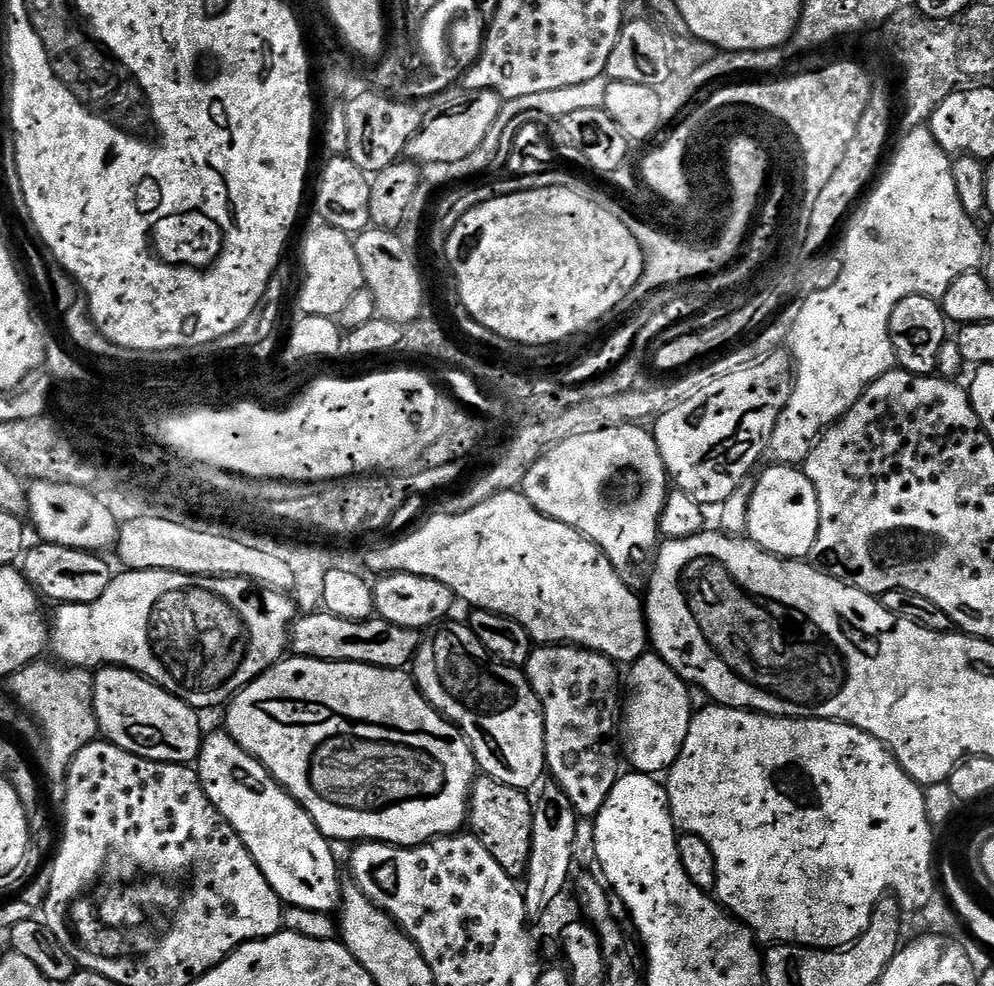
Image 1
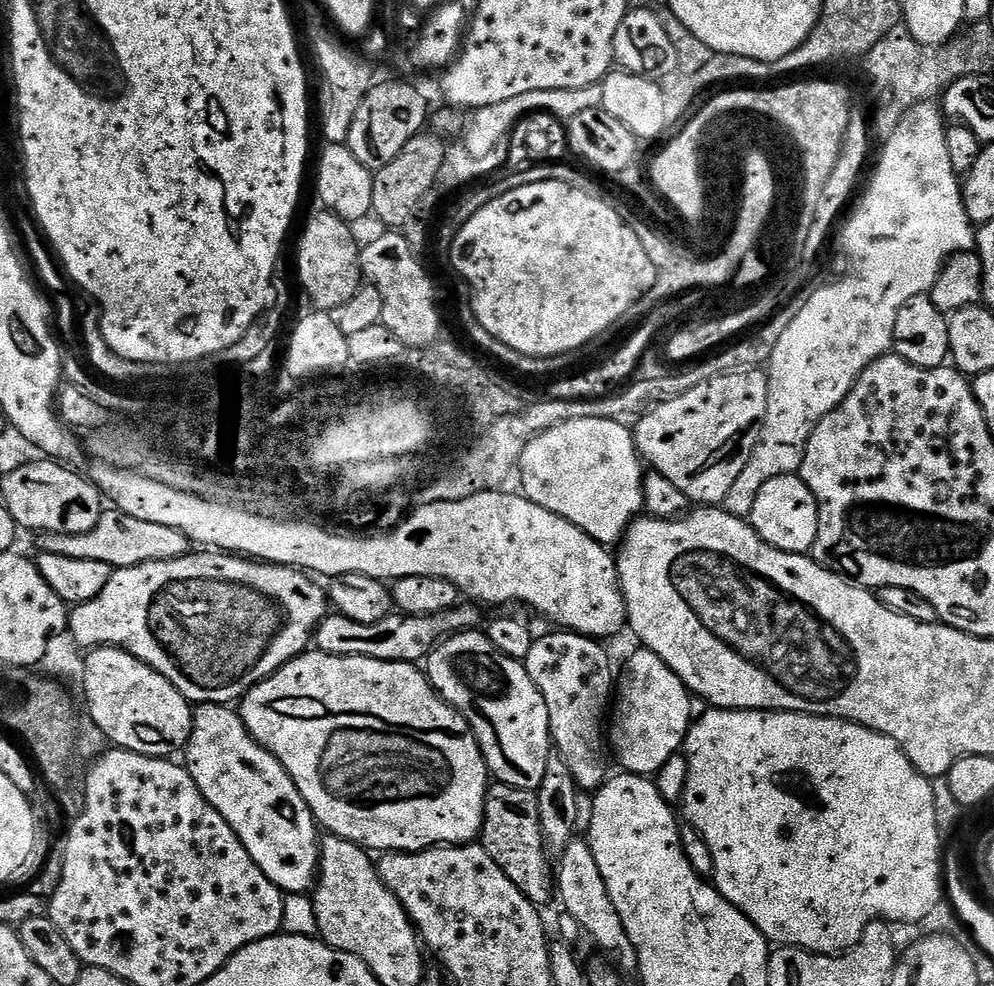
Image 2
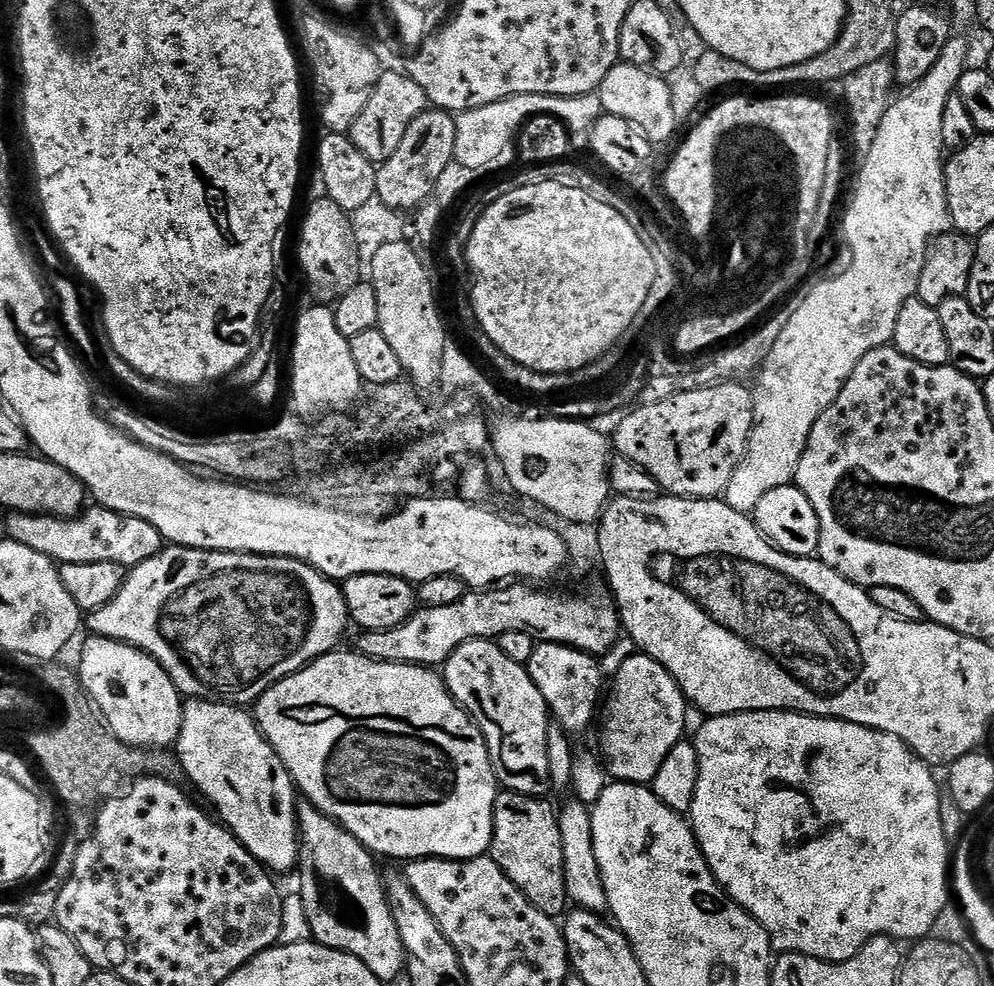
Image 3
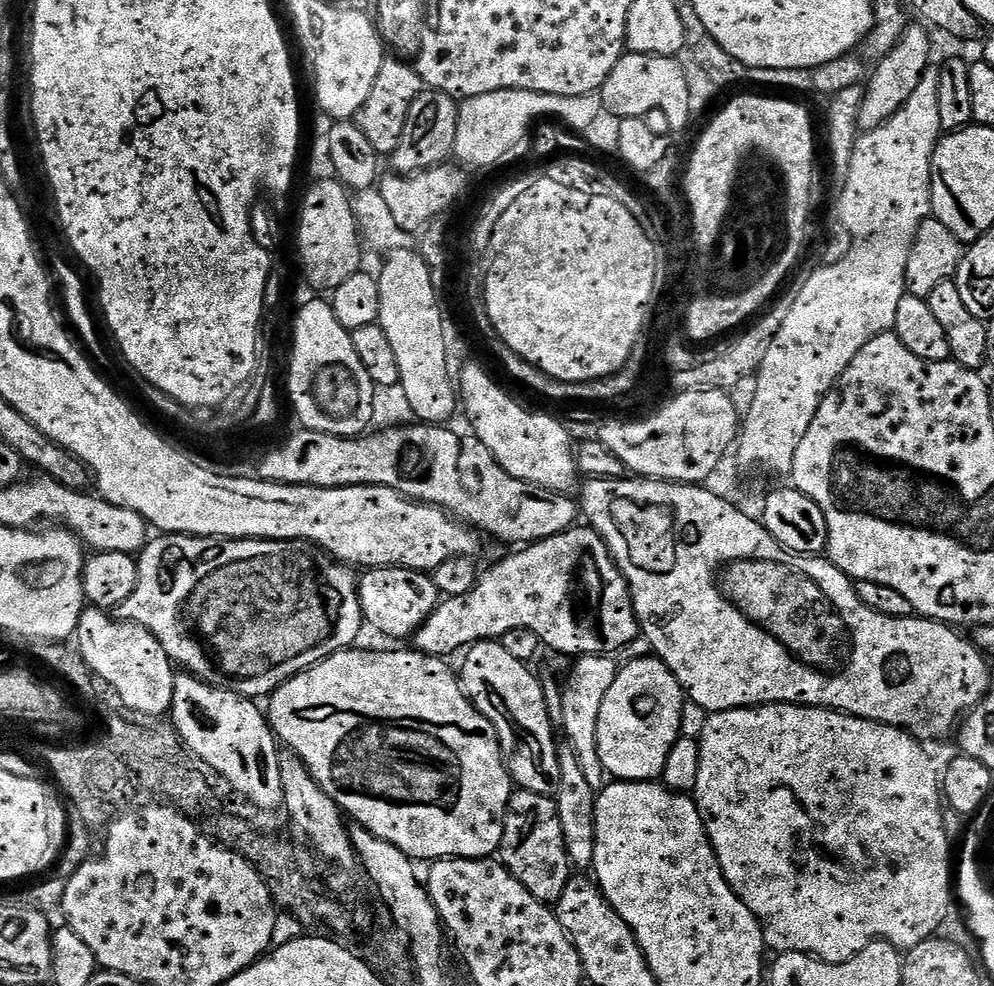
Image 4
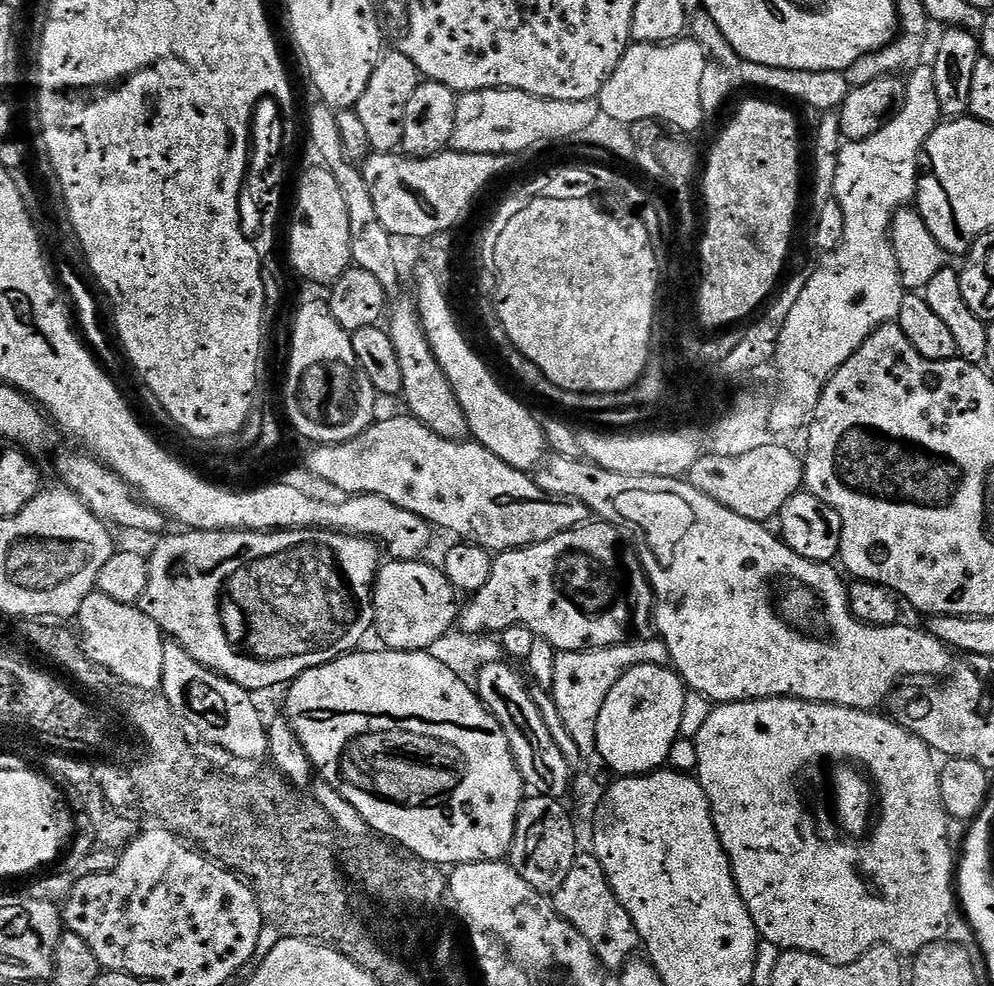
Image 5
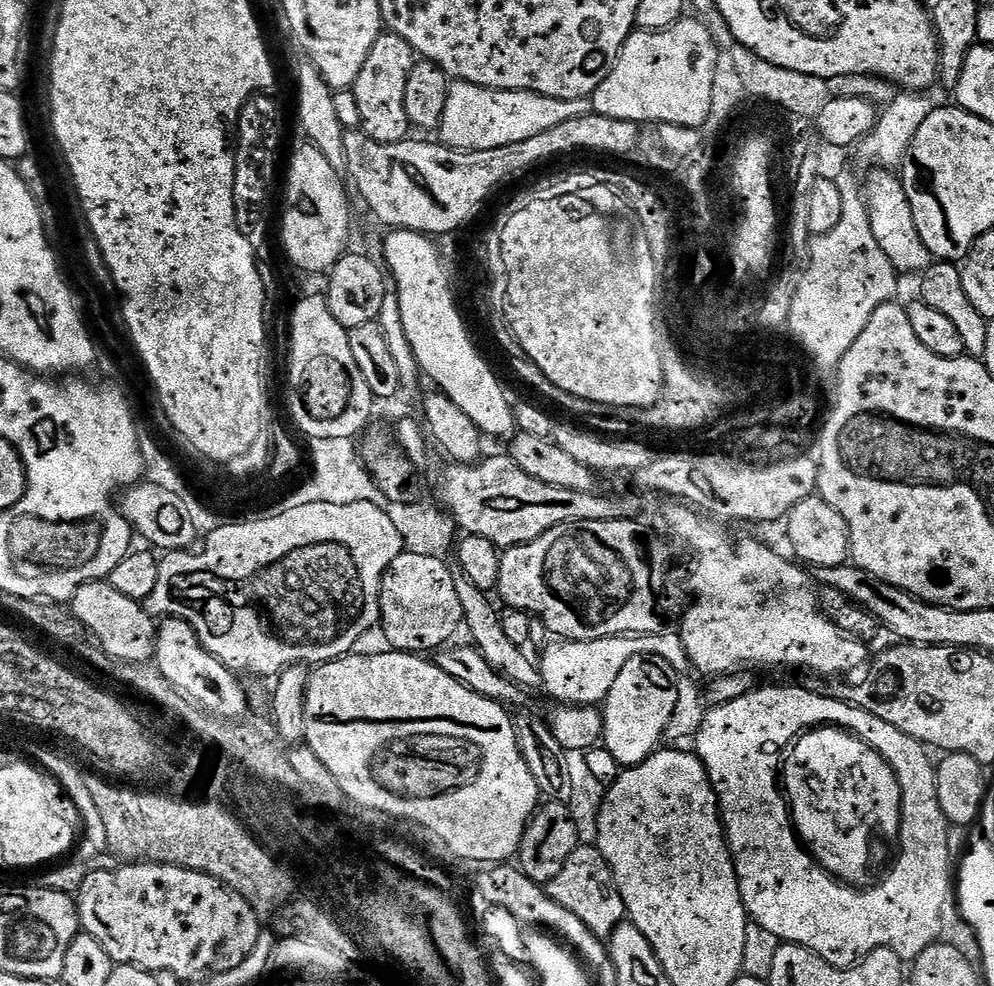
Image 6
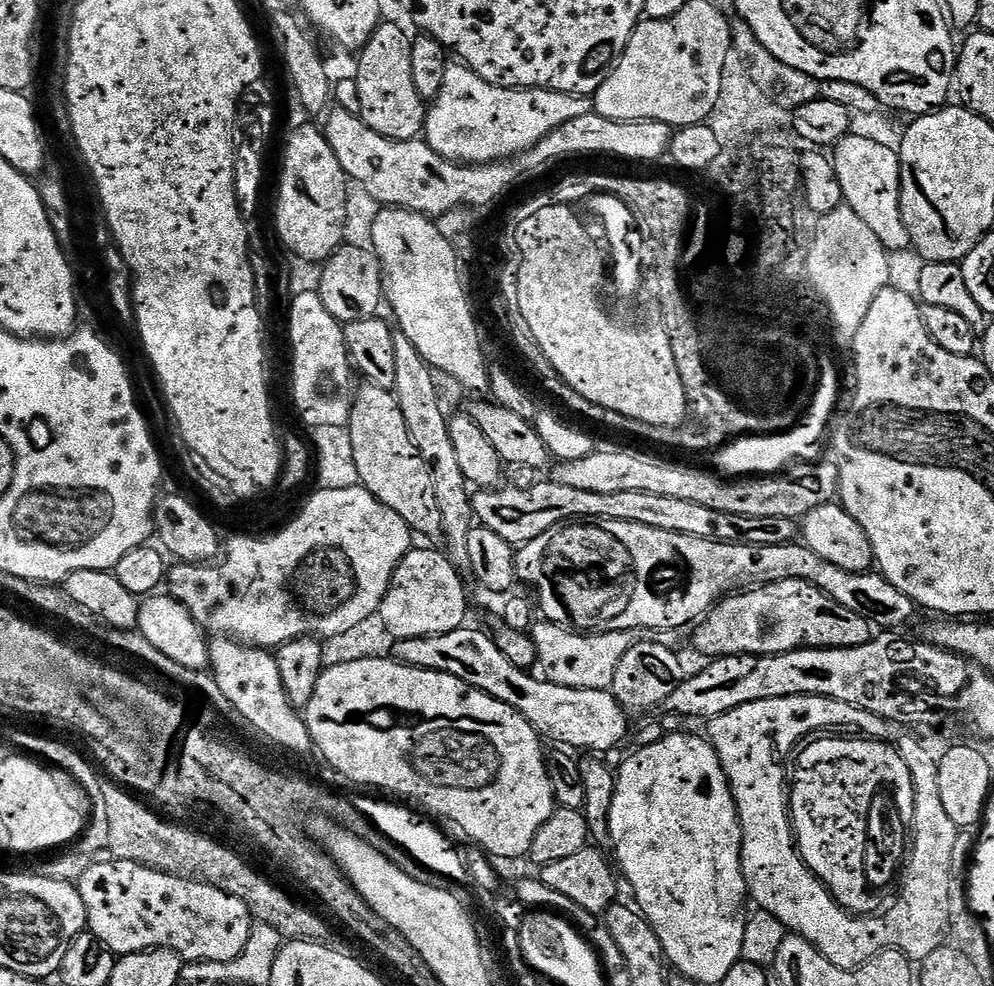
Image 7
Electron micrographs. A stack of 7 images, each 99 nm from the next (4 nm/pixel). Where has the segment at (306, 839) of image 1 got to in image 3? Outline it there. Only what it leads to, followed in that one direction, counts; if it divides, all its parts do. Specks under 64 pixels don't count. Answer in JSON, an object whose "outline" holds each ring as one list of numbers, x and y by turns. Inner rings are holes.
{"outline":[[189,699,184,706,182,730,176,739,174,752,182,772,216,807,215,815,229,832,240,839,241,846,273,873,288,872,291,868,293,871,300,859,300,824,296,821,298,789,276,751,260,733,255,719,244,712,247,711,243,707,227,702]]}

